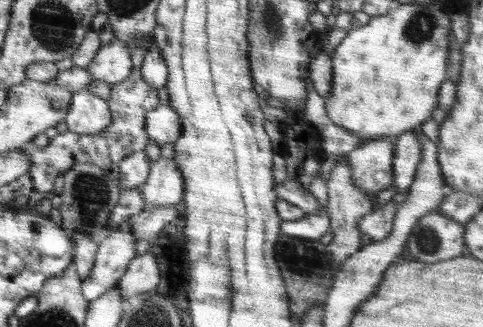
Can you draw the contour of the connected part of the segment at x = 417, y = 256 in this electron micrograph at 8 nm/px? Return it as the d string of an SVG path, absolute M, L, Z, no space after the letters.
M433 210L418 219L406 246L414 260L433 264L462 256L465 234L464 224Z

